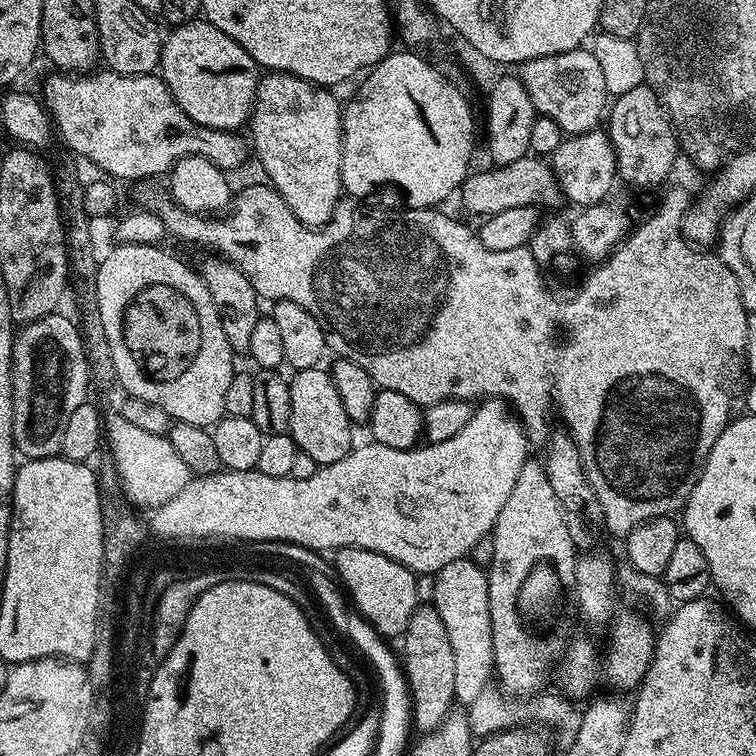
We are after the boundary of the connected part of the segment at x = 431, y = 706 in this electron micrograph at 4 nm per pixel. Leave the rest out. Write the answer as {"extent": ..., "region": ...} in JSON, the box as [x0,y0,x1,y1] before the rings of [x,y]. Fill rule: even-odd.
{"extent":[402,606,456,734],"region":[[[418,606],[414,610],[414,614],[410,618],[410,622],[406,626],[404,635],[402,637],[402,643],[404,643],[404,660],[402,656],[402,667],[404,670],[404,679],[408,682],[408,691],[412,693],[412,722],[415,728],[415,731],[420,734],[427,734],[433,732],[437,726],[439,726],[442,721],[448,717],[448,713],[453,711],[454,701],[456,699],[455,690],[454,690],[454,651],[453,647],[450,646],[450,637],[446,632],[446,625],[443,622],[442,618],[439,617],[439,612],[433,606]]]}

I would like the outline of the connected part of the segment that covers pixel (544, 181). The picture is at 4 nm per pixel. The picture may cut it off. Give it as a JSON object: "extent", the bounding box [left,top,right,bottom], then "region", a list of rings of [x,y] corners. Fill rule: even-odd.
{"extent":[458,154,565,218],"region":[[[529,154],[518,158],[509,164],[488,166],[485,172],[473,171],[465,178],[464,183],[458,189],[460,204],[472,216],[487,218],[498,214],[502,210],[510,210],[514,206],[541,206],[552,208],[548,210],[560,210],[565,207],[564,192],[557,183],[556,175],[552,172],[551,163],[547,159],[535,154]]]}

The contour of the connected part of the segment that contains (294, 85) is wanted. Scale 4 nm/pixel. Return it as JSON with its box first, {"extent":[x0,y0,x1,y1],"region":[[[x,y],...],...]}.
{"extent":[250,71,344,228],"region":[[[269,71],[267,74],[261,75],[260,84],[256,87],[256,100],[252,104],[252,115],[250,117],[250,129],[252,128],[252,140],[250,136],[250,148],[260,159],[260,164],[264,167],[267,183],[275,188],[278,195],[284,199],[286,206],[290,206],[290,210],[299,218],[308,228],[320,228],[332,219],[336,203],[342,199],[342,185],[340,183],[340,163],[342,162],[342,142],[344,141],[344,117],[342,115],[342,104],[336,101],[335,91],[329,90],[327,87],[312,84],[309,80],[298,78],[289,72]]]}

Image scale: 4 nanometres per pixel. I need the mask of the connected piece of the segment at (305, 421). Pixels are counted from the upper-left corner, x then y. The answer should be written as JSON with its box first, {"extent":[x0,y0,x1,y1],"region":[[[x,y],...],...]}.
{"extent":[288,366,354,466],"region":[[[320,366],[299,369],[290,380],[290,426],[288,432],[297,448],[301,452],[310,454],[310,458],[314,458],[317,466],[333,464],[346,458],[346,454],[351,452],[354,447],[354,441],[352,441],[354,421],[346,414],[346,406],[342,402],[342,398],[338,398],[338,386],[333,373],[331,371],[323,372],[322,369],[323,367]]]}

